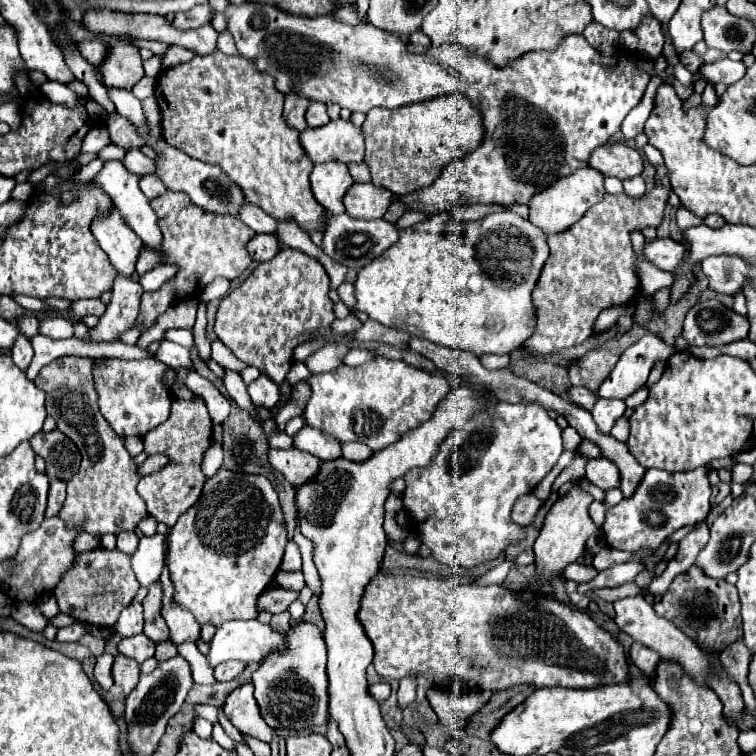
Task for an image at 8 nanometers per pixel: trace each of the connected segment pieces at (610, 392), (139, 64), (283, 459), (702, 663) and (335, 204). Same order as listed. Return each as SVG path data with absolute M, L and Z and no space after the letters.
M643 335L641 341L631 345L611 371L611 375L601 383L597 397L603 399L627 399L637 389L645 387L651 367L657 359L667 361L675 353L673 345L665 345L655 335Z
M113 35L107 47L107 57L97 65L97 71L103 77L103 85L107 89L133 89L133 85L143 77L143 61L139 55L139 47L131 43L129 35Z
M297 447L283 451L283 449L271 449L269 451L269 463L293 485L299 487L305 481L311 481L315 473L319 471L321 461L313 457L311 453L299 451Z
M635 595L635 597L625 597L621 601L615 601L615 623L617 627L627 633L629 637L633 637L633 641L643 643L645 647L653 649L659 653L659 657L663 659L671 659L677 661L683 669L687 669L687 673L691 673L691 677L695 677L699 683L707 683L707 677L711 675L709 671L709 661L707 655L699 649L699 645L695 645L695 641L691 641L689 637L685 637L679 629L675 629L675 625L671 625L671 621L659 617L653 609L651 603L645 601L643 595Z
M321 163L311 171L311 191L315 199L331 213L343 213L343 195L353 185L349 169L345 163Z

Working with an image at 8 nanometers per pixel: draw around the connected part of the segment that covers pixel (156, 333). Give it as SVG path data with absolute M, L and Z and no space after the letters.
M175 301L175 305L171 305L171 309L167 309L167 313L159 317L159 321L155 321L155 325L147 329L147 333L141 335L137 345L149 347L153 341L161 341L169 329L177 327L193 329L195 313L197 313L197 301Z

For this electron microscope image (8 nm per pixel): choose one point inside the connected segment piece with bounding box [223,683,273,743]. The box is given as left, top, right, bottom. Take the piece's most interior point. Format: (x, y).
(241, 709)

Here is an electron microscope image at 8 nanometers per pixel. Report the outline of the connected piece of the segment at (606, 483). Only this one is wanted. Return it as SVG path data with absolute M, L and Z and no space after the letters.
M599 457L599 459L591 459L587 463L587 479L597 485L599 489L613 489L619 487L619 469L615 467L613 461Z

